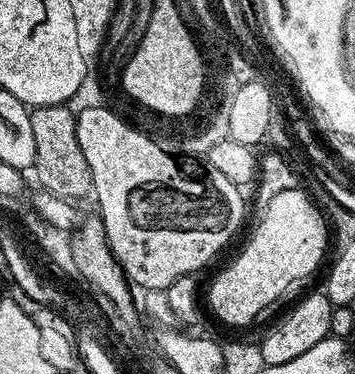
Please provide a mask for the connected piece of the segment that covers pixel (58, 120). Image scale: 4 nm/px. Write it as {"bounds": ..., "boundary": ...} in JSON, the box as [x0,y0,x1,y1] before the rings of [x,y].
{"bounds":[32,104,93,202],"boundary":[[[52,104],[46,108],[32,109],[33,129],[35,130],[35,154],[37,162],[35,173],[42,189],[53,195],[61,196],[72,202],[79,201],[80,196],[89,196],[93,187],[91,170],[87,158],[79,150],[77,137],[77,118],[72,107]]]}

